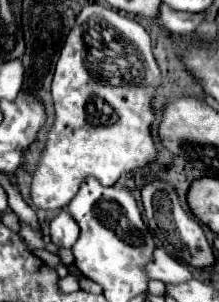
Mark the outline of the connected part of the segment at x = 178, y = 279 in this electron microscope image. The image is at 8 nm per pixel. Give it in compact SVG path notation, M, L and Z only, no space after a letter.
M155 248L151 264L147 264L147 276L165 284L181 284L191 278L191 272L185 264L169 256L163 248Z

